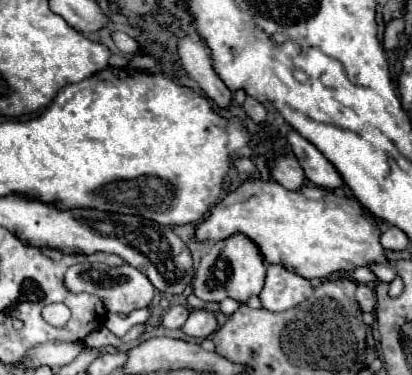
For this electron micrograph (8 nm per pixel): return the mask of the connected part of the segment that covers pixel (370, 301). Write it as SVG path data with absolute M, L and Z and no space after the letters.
M360 284L356 288L356 300L358 300L358 304L360 304L360 308L364 312L374 312L374 308L376 308L376 296L374 296L374 292L366 284Z

